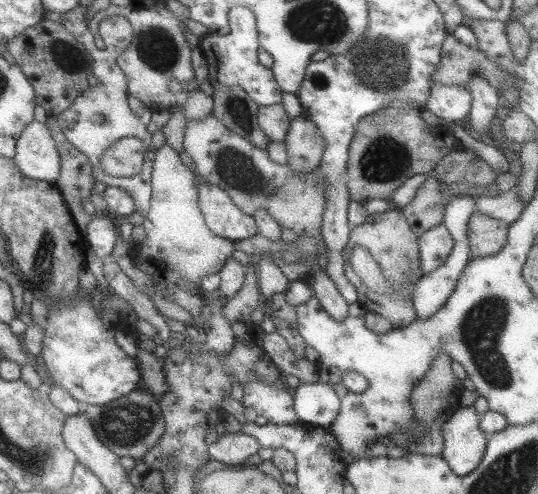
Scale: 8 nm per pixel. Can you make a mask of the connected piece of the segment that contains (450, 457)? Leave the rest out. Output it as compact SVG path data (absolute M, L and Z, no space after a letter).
M461 407L443 420L444 445L440 457L456 476L467 475L485 454L486 438L479 428L480 416L472 407Z

